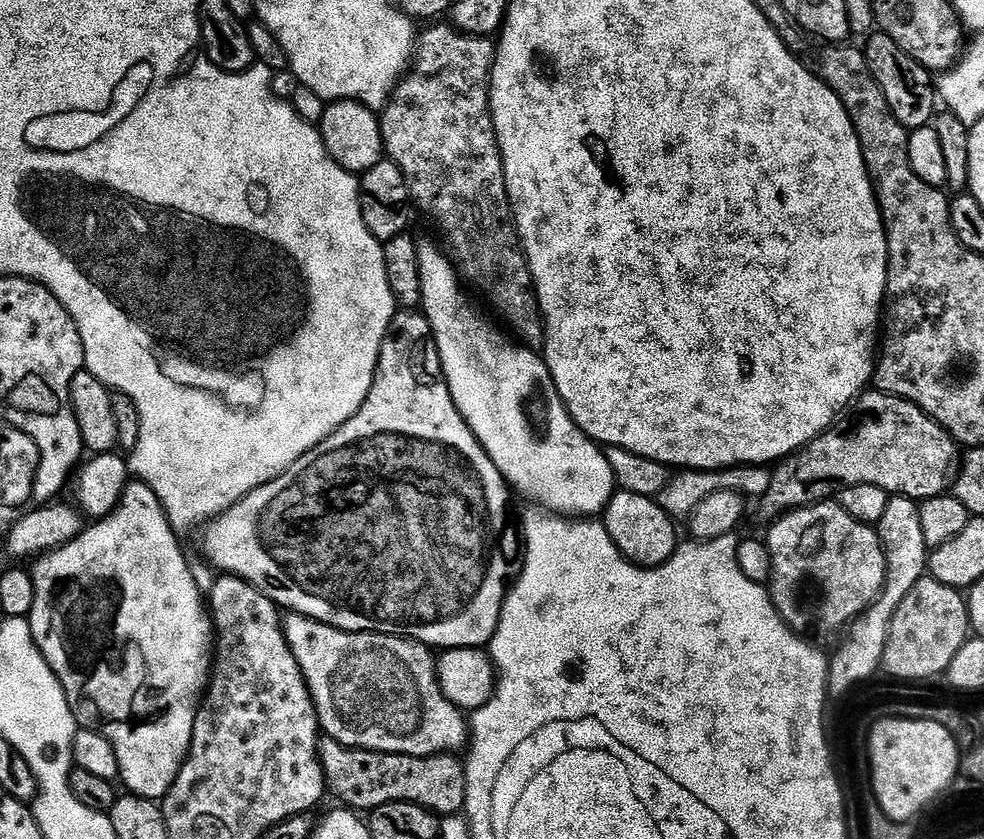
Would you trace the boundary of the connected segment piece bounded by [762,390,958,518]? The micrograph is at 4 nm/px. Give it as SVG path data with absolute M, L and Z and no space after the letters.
M879 390L865 391L855 401L855 408L860 417L853 422L852 428L846 429L845 432L836 432L837 430L823 432L800 451L793 452L791 456L775 465L770 490L762 498L762 504L772 518L779 517L794 508L806 508L810 504L827 501L843 488L859 484L882 486L882 490L890 494L909 496L911 500L917 502L943 496L949 491L950 477L957 463L958 445L937 420L932 420L916 404Z

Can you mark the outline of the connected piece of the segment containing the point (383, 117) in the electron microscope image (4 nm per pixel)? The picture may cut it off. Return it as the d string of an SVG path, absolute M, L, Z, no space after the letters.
M444 22L425 27L428 29L421 36L419 33L410 67L379 113L384 150L387 159L402 170L413 205L419 211L421 208L428 215L429 222L440 231L444 239L443 251L459 279L465 285L473 284L492 303L493 310L512 327L517 336L513 337L523 347L540 350L544 346L544 315L540 313L536 288L532 285L532 271L516 230L516 218L512 215L512 204L506 190L500 143L492 121L492 66L496 63L497 45L491 39L471 36L451 23L440 23Z

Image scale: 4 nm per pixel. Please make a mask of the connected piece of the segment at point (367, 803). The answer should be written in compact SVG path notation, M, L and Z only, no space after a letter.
M324 736L319 741L320 765L324 771L327 791L341 800L341 805L352 810L371 810L386 806L390 802L410 802L422 806L437 817L454 816L465 811L466 805L466 764L456 754L437 754L435 756L399 756L396 752L367 752L365 748L347 748L334 738Z

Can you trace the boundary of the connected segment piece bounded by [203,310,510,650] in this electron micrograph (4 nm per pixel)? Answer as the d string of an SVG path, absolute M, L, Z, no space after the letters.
M400 310L392 317L388 334L380 347L380 363L376 366L376 378L363 406L339 430L324 439L318 447L309 450L305 456L298 458L298 462L291 464L278 478L255 488L220 516L207 521L203 525L203 559L217 573L236 576L239 580L252 584L281 609L288 608L284 610L308 616L332 628L341 628L344 632L381 632L387 636L402 636L415 640L433 649L440 648L439 650L480 650L496 633L506 595L506 585L510 580L508 564L496 545L496 539L504 528L504 519L508 516L508 492L510 493L510 488L503 474L498 470L498 466L494 466L486 450L476 441L475 434L456 409L456 403L452 401L452 395L444 379L444 367L440 365L438 346L432 336L432 327L427 316L416 310Z

